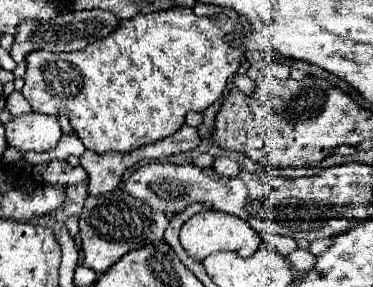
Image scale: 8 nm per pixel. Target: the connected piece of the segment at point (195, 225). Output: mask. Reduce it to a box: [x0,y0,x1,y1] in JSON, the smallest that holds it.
[179,210,261,262]

